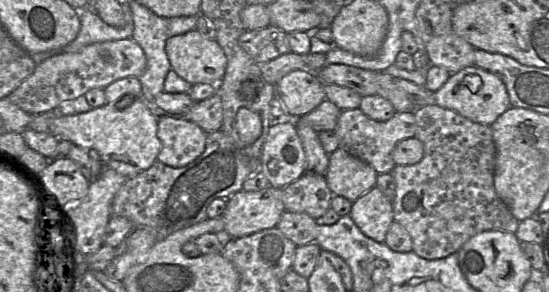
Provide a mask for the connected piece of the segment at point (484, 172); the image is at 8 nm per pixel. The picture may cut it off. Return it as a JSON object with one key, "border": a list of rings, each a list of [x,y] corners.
{"border":[[[437,104],[416,107],[415,138],[424,145],[424,156],[413,165],[395,165],[390,172],[395,180],[394,221],[401,224],[413,241],[413,251],[427,260],[445,258],[459,249],[474,235],[483,231],[515,233],[518,221],[499,198],[494,187],[496,147],[489,125],[480,124]]]}

